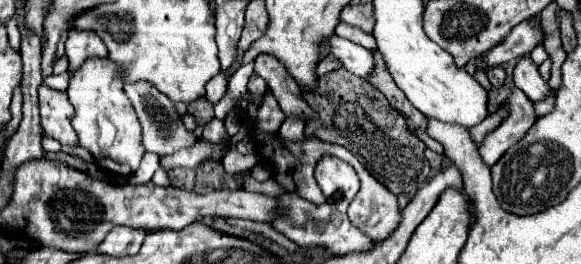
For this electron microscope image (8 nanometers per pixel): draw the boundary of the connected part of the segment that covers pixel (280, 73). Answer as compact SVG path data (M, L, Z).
M269 53L257 55L255 73L267 81L269 89L273 91L273 95L285 115L299 115L301 119L315 117L315 113L303 101L297 81L291 75L287 75L285 65L281 65L281 61L277 57L271 57Z

